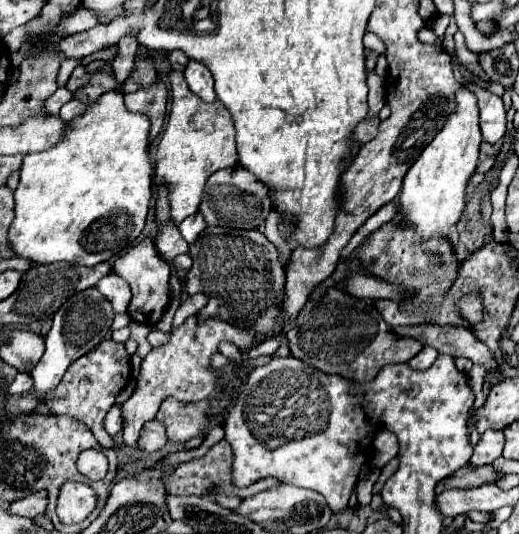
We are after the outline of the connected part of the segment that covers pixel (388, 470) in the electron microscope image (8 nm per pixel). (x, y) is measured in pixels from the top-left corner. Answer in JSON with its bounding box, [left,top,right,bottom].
[374,457,400,493]

